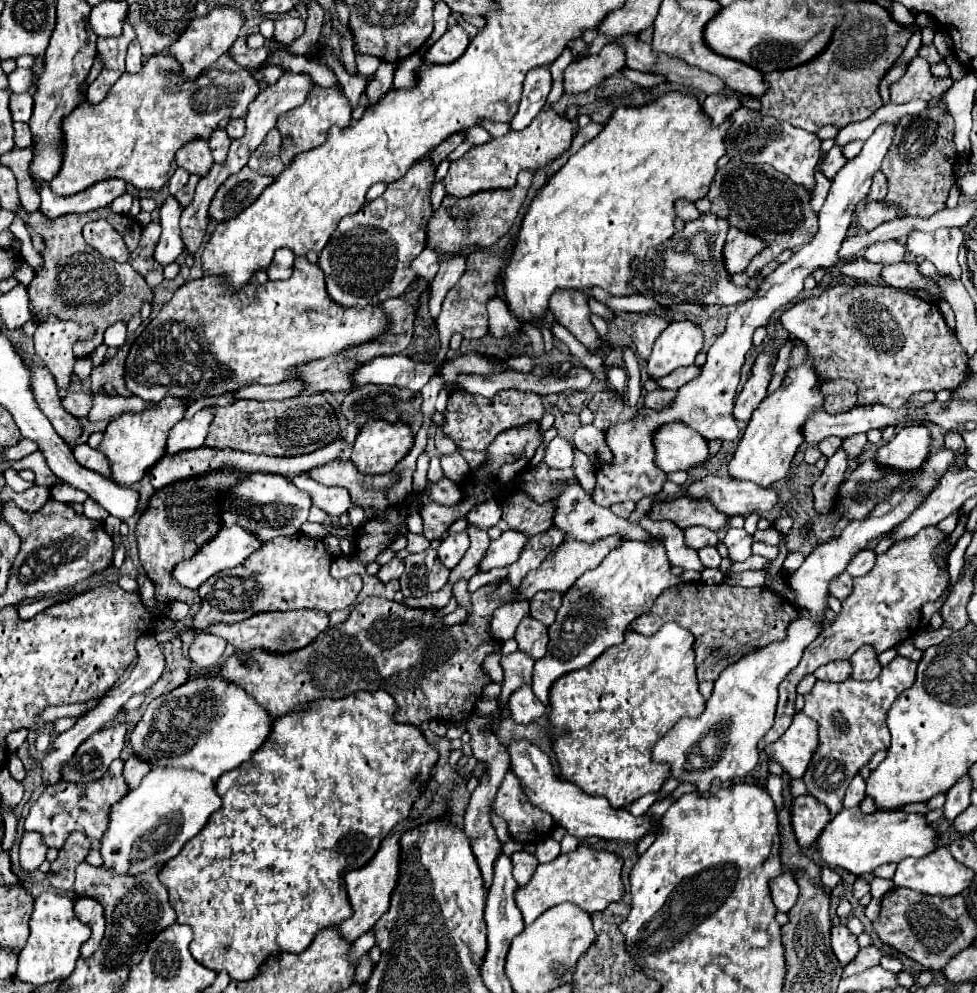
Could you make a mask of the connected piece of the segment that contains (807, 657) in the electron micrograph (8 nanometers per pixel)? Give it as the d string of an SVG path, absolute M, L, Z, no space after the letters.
M937 526L923 528L917 536L897 542L891 550L877 556L877 564L873 570L861 578L855 578L853 592L843 602L841 614L833 624L823 624L817 640L805 650L799 666L787 674L787 678L779 684L779 704L773 728L759 740L759 750L767 744L775 742L791 724L795 714L795 686L807 674L813 674L819 666L849 660L861 646L873 644L877 654L887 648L897 646L899 642L911 638L921 628L921 606L927 602L935 602L947 594L949 588L949 572L941 570L937 558L933 556L935 548L943 544L949 534L941 532Z

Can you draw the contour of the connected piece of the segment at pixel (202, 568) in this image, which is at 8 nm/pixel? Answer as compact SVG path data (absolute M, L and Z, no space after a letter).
M237 524L223 526L221 532L199 550L199 554L195 554L191 560L185 560L185 562L177 564L177 568L173 570L173 576L185 588L199 588L209 576L213 576L213 574L217 574L221 570L235 568L237 564L243 564L247 560L247 556L257 552L261 546L263 546L263 542L253 532L249 534L249 530L245 530L245 528L237 526Z

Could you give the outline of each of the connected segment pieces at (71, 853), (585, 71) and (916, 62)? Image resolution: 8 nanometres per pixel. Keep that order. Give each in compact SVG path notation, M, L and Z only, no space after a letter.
M73 832L67 838L65 846L59 850L57 860L51 864L51 870L47 874L51 886L57 890L63 890L63 892L71 892L69 896L77 898L77 894L73 890L75 868L77 868L77 864L85 862L85 856L89 854L89 850L91 850L89 838L81 832Z
M607 44L599 54L571 62L565 70L565 92L577 94L597 86L607 76L621 72L625 66L625 48L621 44Z
M916 57L909 63L905 75L891 86L891 100L895 104L904 104L913 98L937 100L952 84L953 80L950 77L933 76L929 63Z

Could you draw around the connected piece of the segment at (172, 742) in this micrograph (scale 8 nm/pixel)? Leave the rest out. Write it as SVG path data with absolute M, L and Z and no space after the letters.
M201 674L185 682L183 686L151 700L143 714L143 720L131 732L129 742L133 744L133 752L139 758L151 762L153 766L185 766L217 780L221 774L247 762L251 754L261 748L261 744L271 734L273 720L275 718L261 704L257 704L253 696L249 696L241 686L217 676Z

